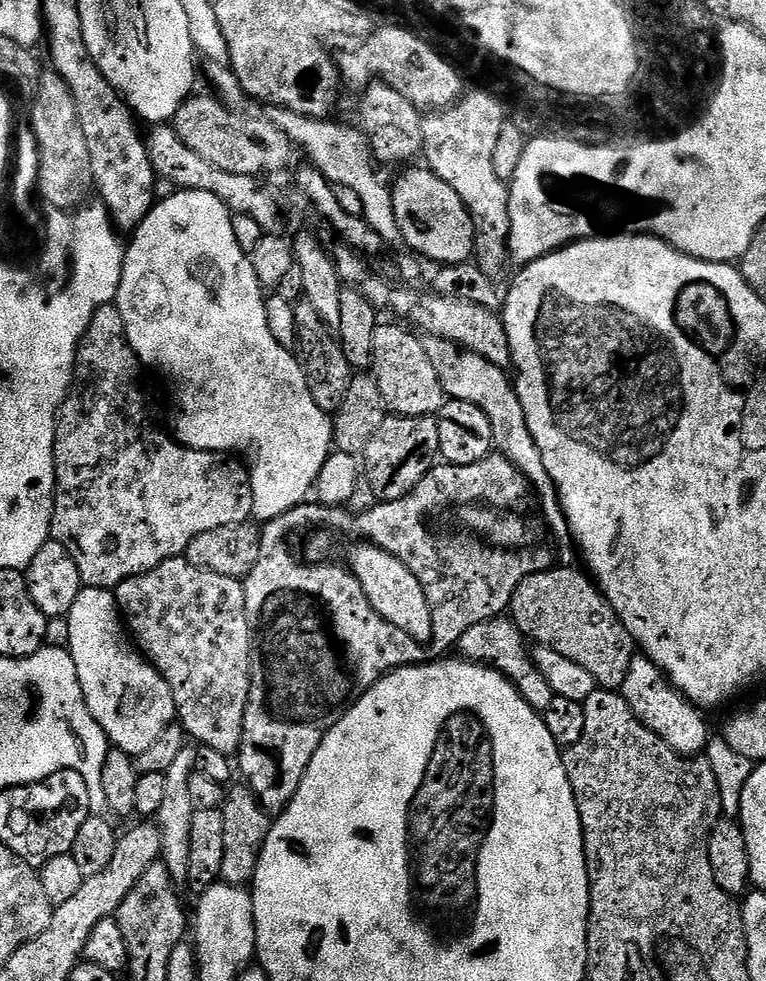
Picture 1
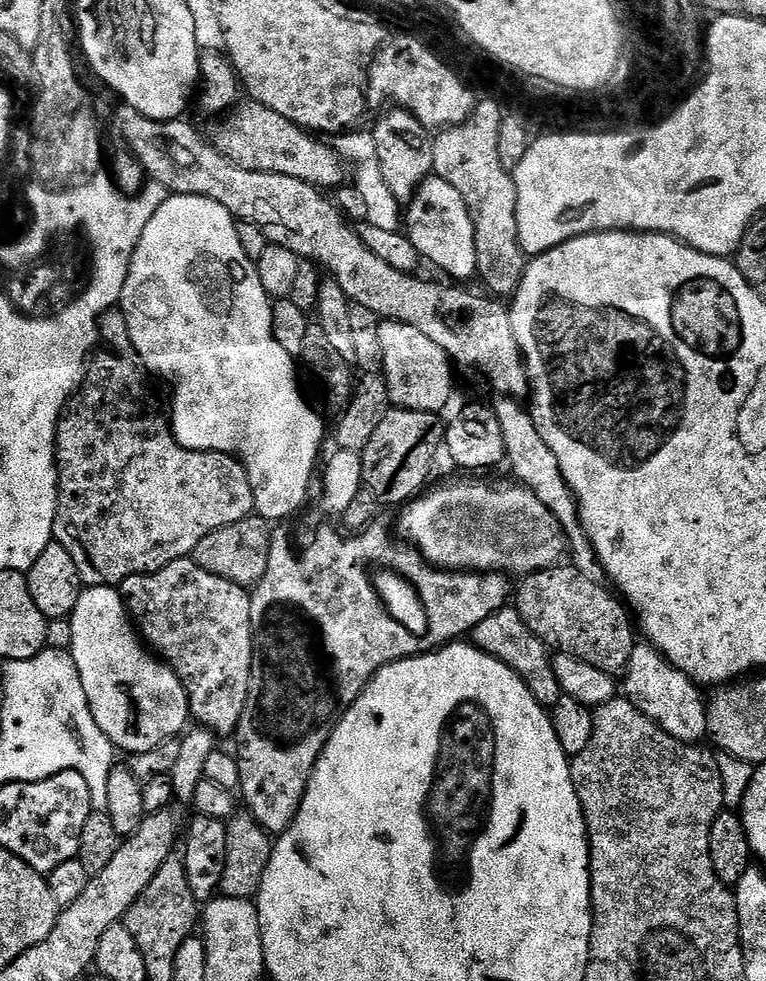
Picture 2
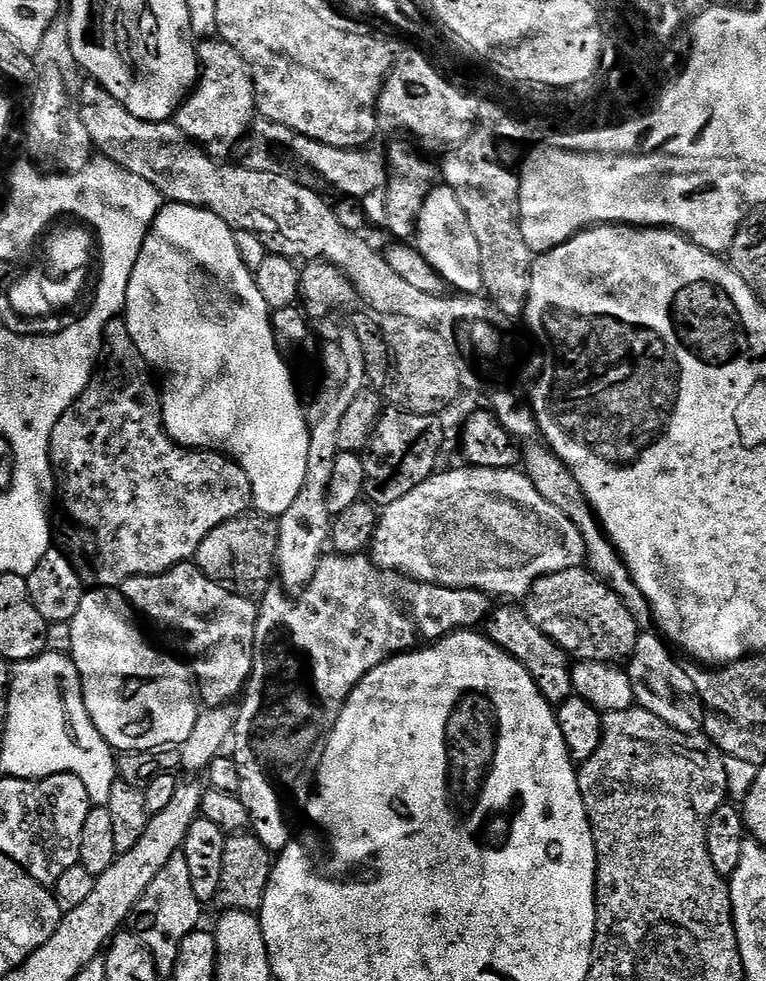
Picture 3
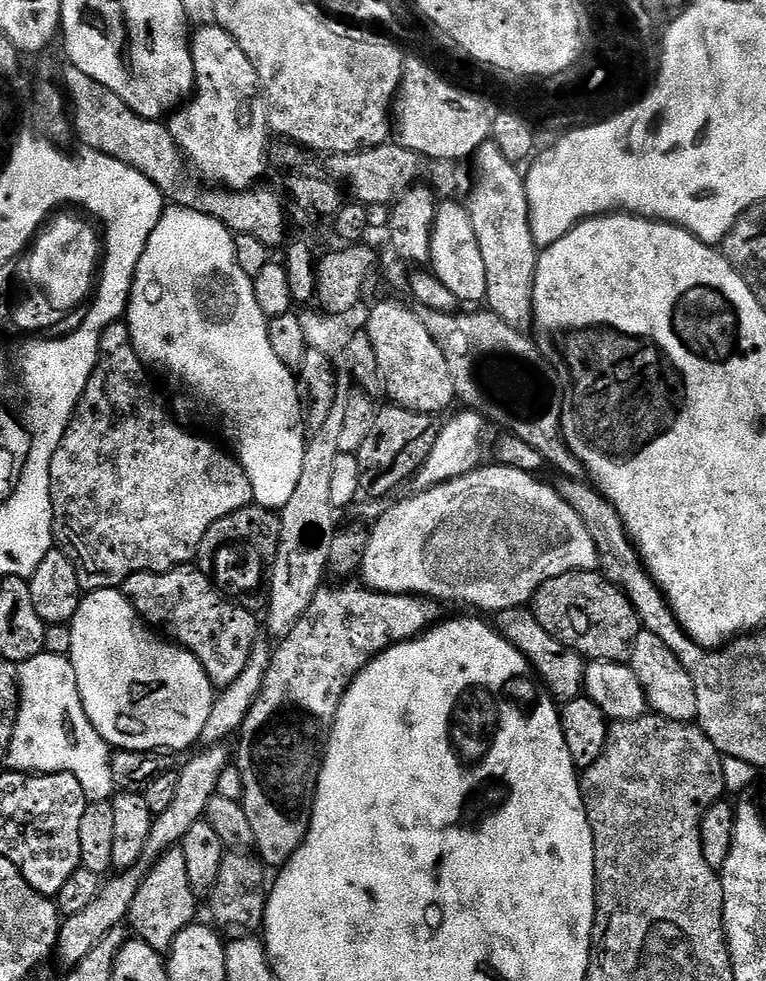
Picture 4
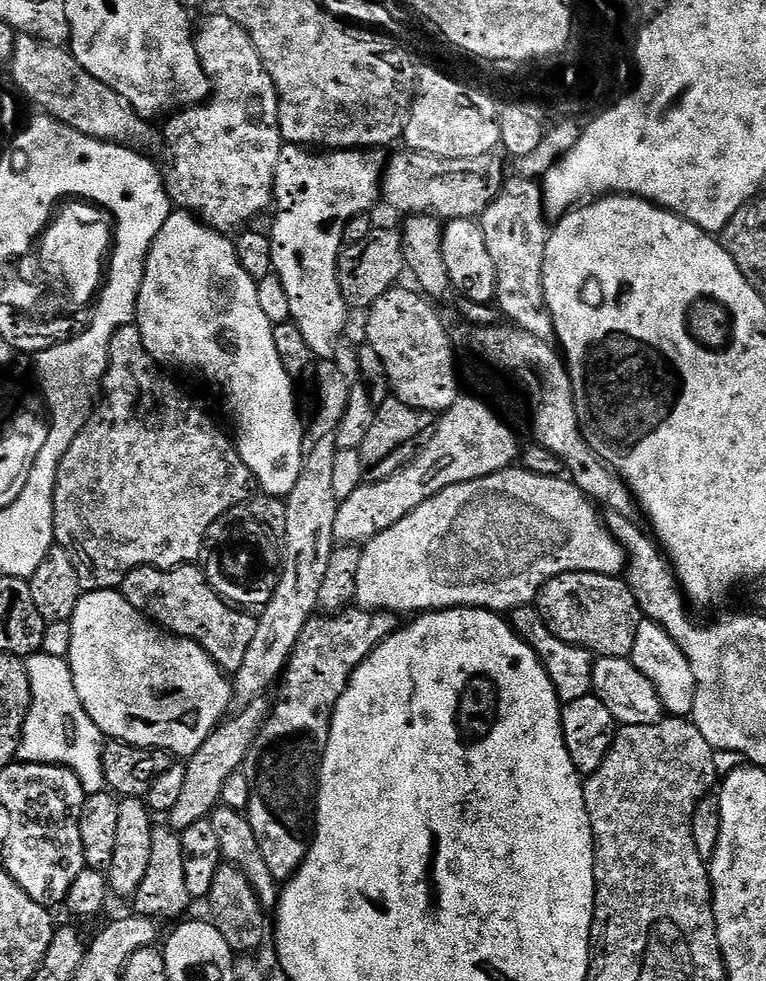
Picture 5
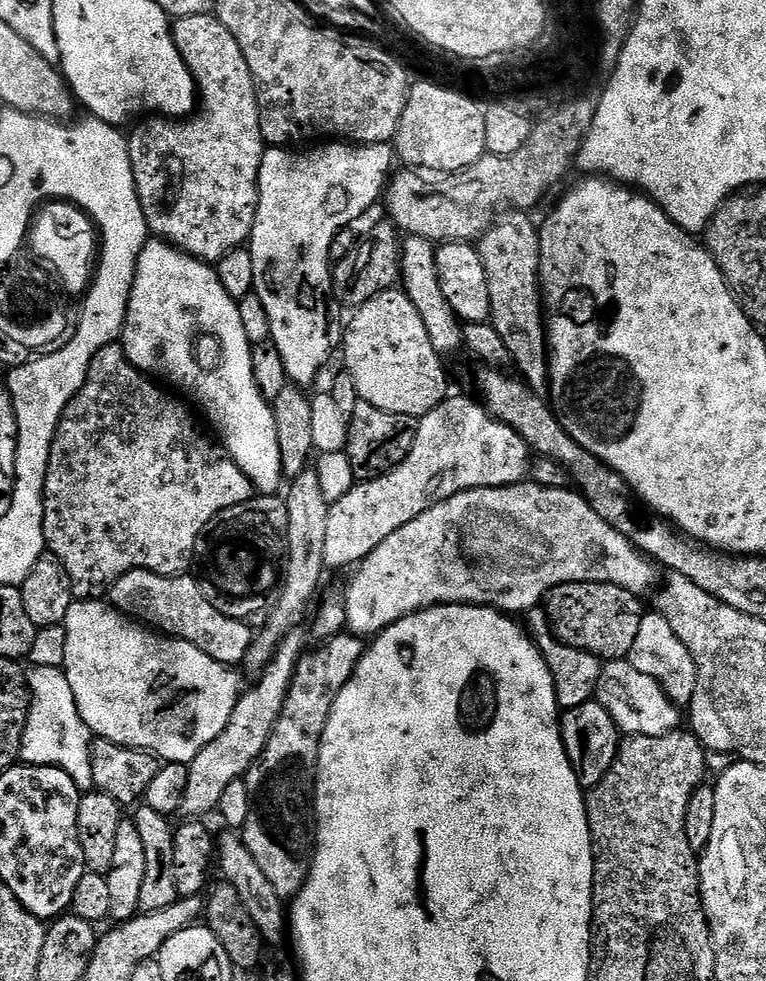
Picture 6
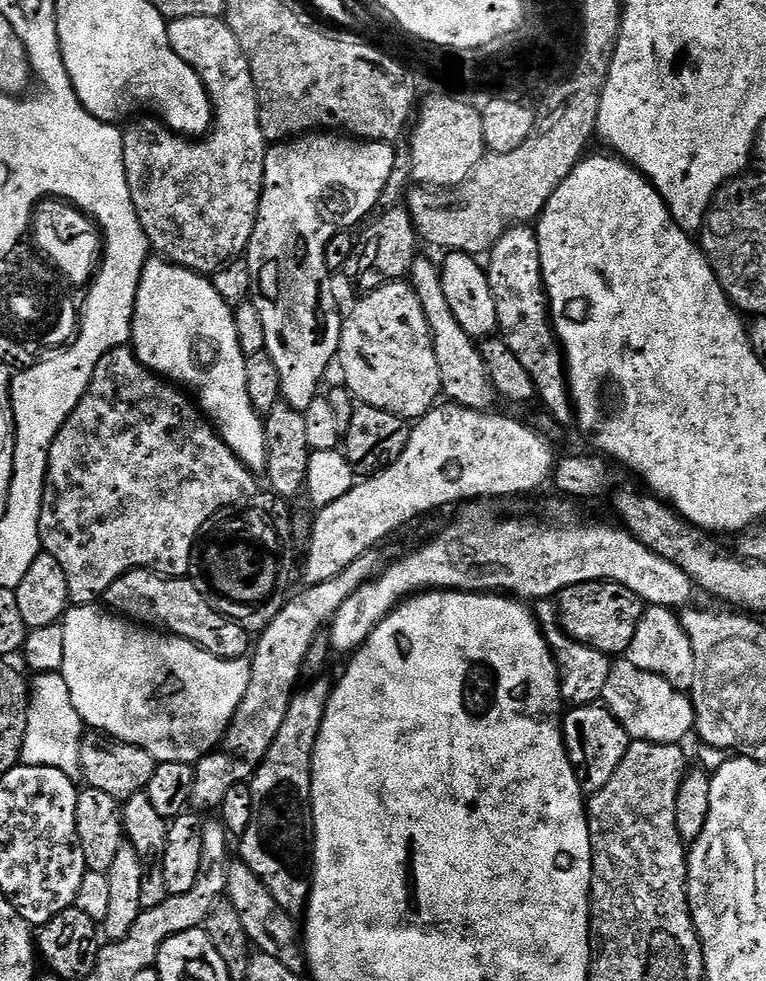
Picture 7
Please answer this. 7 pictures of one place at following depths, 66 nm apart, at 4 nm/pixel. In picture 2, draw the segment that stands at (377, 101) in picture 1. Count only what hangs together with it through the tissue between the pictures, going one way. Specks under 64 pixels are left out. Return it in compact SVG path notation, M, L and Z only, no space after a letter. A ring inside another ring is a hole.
M393 107L376 126L371 129L381 163L382 177L390 188L394 198L407 202L415 196L422 182L433 175L432 140L429 129L423 126L404 108Z

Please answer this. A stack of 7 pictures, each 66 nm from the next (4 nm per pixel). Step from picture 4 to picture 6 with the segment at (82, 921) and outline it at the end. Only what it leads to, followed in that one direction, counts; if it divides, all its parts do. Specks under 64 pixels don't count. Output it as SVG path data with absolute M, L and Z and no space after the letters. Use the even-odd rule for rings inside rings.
M295 630L285 636L278 646L270 666L261 672L252 689L245 691L234 706L234 714L230 714L230 722L214 742L210 742L196 755L188 765L188 781L186 782L186 798L182 798L179 815L184 818L208 818L215 813L222 802L222 794L226 786L235 780L247 777L252 763L266 750L266 742L270 742L270 734L282 714L282 706L286 702L286 694L292 685L296 667L306 651L306 636L303 631Z

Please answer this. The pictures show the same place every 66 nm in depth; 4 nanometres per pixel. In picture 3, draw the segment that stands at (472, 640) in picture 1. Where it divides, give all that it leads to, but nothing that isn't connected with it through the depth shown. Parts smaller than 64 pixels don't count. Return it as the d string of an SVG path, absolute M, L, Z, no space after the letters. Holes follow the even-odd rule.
M519 603L501 604L504 604L501 608L500 605L493 607L488 614L488 619L484 621L482 625L484 635L490 642L494 642L494 646L506 650L506 654L510 654L522 666L526 666L526 674L534 678L538 690L544 695L548 704L558 706L569 700L574 693L572 691L573 661L568 653L562 650L562 646L546 638L546 634L542 634L542 630L538 630L534 622L530 622L526 610Z

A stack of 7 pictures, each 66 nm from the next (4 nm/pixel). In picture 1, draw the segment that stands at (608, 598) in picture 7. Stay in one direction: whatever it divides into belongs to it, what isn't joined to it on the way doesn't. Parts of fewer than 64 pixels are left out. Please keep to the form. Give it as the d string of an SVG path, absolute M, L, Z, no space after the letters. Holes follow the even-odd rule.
M553 566L545 572L531 572L514 590L510 615L533 645L558 650L558 654L594 674L599 687L618 690L626 682L626 674L630 674L630 662L638 649L593 577L578 569Z

